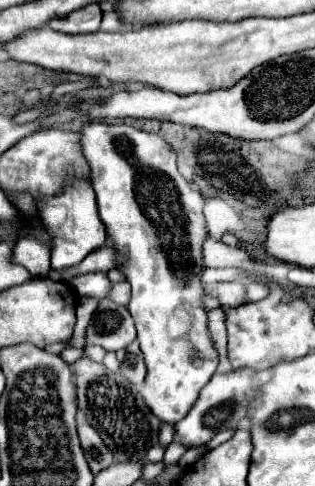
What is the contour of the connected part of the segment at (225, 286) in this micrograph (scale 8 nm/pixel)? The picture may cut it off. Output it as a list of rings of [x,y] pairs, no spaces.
[[[222,282],[208,294],[212,294],[220,302],[222,308],[234,308],[234,306],[244,304],[246,286],[242,282]]]

